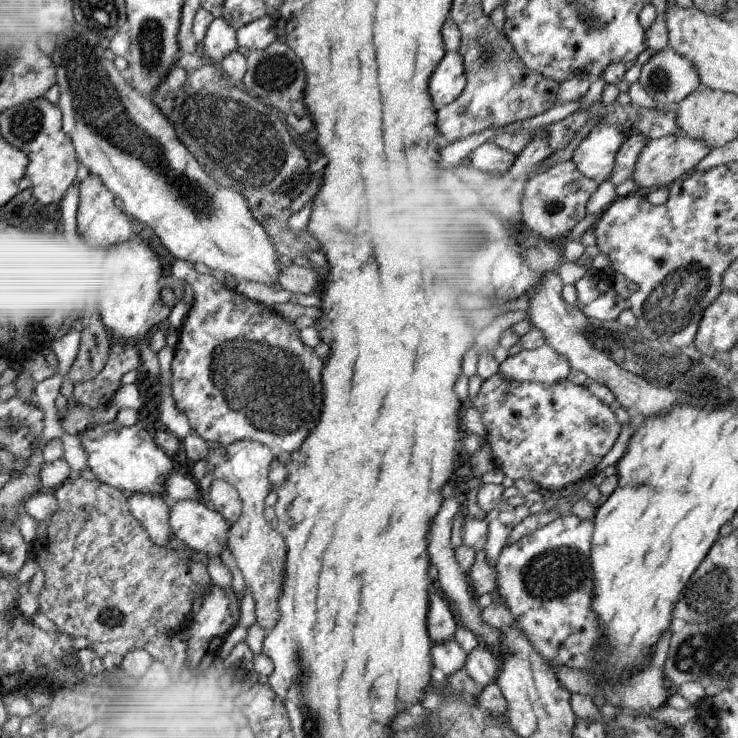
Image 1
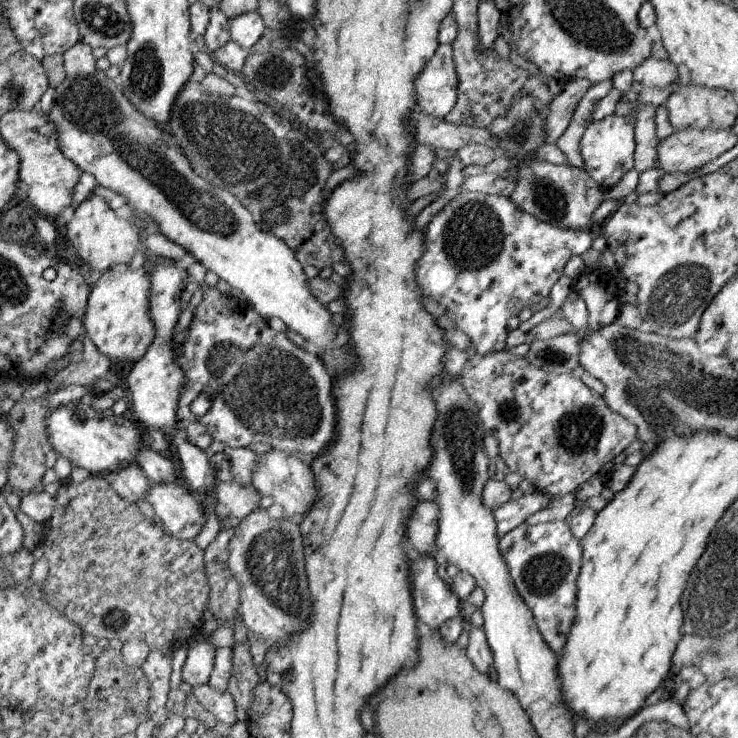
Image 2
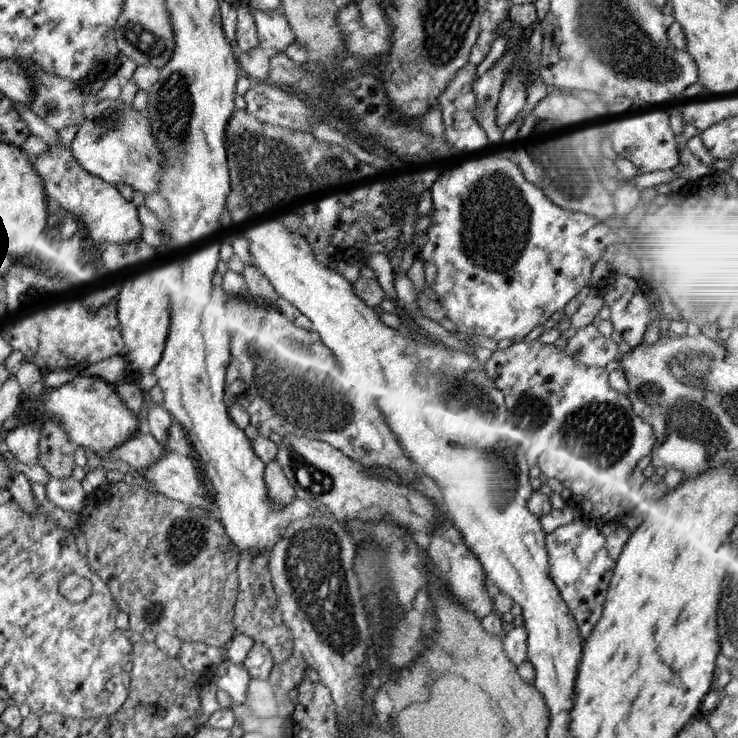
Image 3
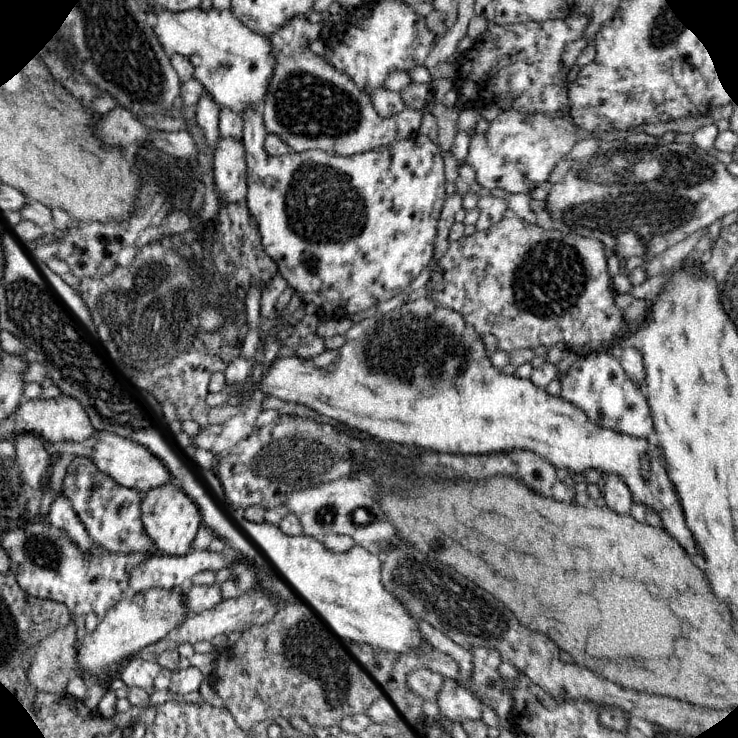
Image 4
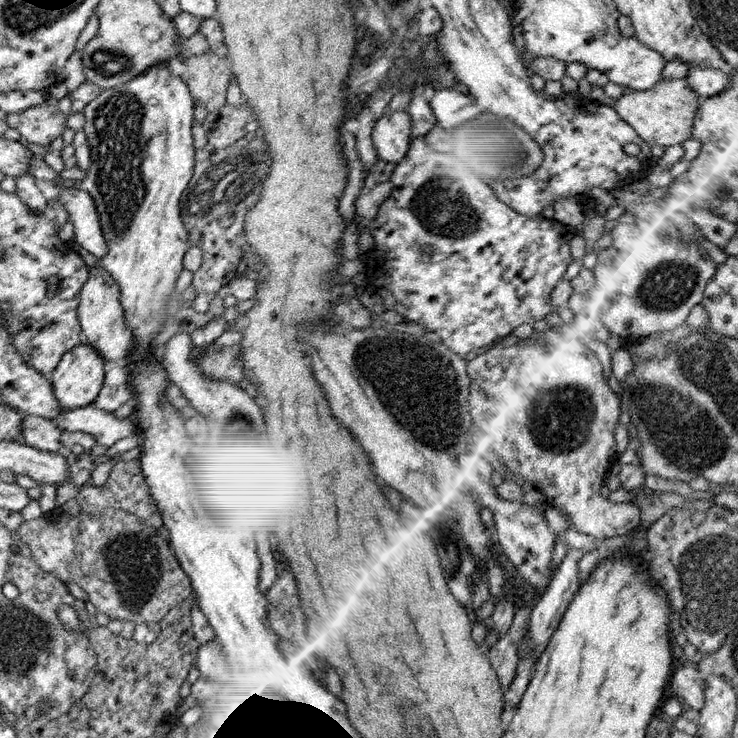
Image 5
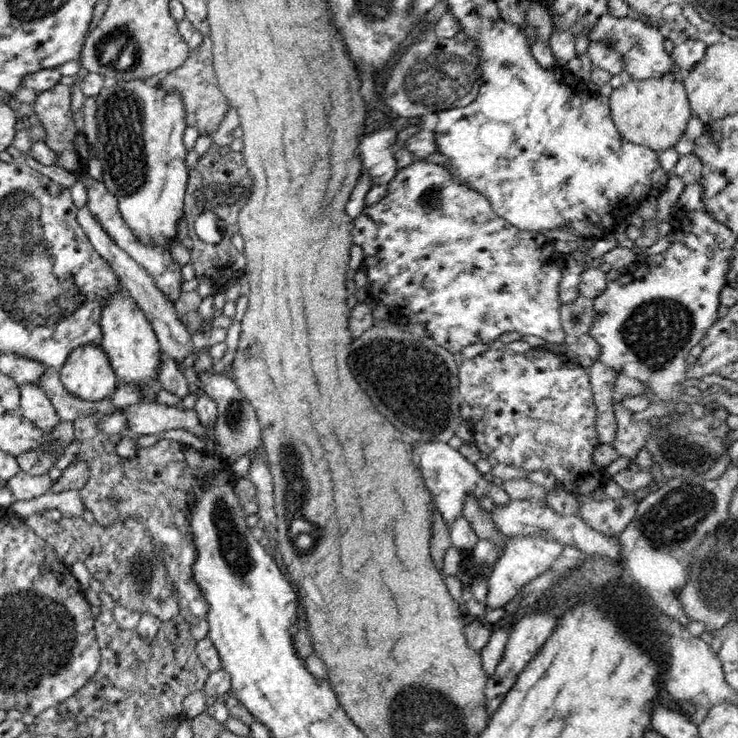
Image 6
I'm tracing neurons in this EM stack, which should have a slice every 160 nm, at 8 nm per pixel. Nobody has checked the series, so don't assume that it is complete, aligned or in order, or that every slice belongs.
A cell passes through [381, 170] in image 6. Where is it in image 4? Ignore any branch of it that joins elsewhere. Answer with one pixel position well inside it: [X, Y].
[230, 170]

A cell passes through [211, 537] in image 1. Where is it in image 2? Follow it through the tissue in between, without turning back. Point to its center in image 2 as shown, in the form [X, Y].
[182, 516]

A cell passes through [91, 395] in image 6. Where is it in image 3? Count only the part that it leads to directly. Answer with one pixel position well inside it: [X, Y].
[142, 311]

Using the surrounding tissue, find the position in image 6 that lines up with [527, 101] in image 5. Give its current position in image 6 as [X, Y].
[536, 102]

